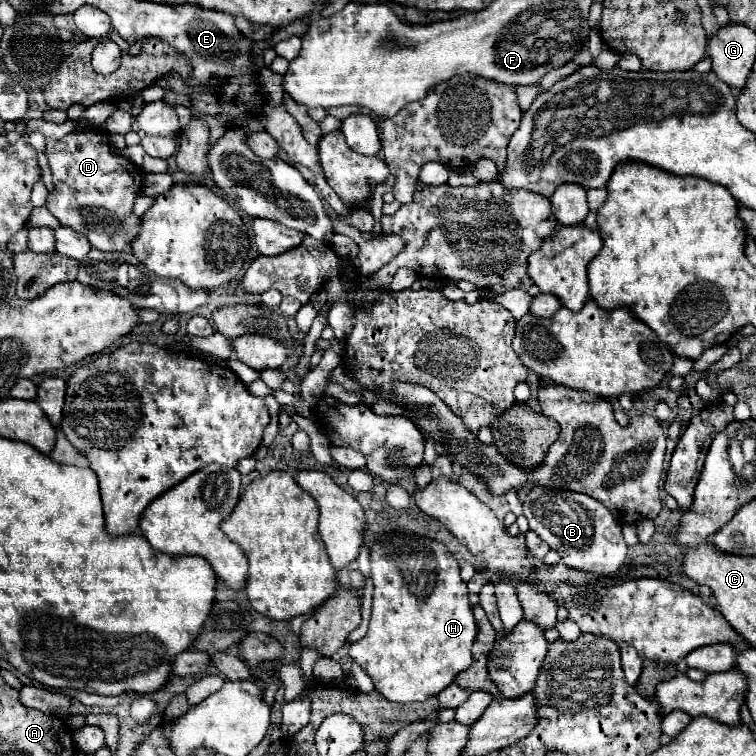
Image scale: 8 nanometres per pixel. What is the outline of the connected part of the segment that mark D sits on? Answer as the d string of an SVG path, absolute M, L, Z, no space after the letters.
M102 129L74 131L60 141L48 139L46 157L54 177L54 193L46 201L48 211L52 211L62 225L86 235L94 249L126 251L138 235L138 217L132 213L132 205L136 187L138 193L142 189L140 169L112 149L110 135Z

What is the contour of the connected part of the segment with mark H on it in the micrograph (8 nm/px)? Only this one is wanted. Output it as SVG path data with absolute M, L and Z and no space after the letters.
M392 533L372 545L370 579L374 583L374 601L368 633L348 643L352 657L374 681L374 687L396 703L424 701L428 695L440 693L454 677L472 663L472 643L476 639L476 619L468 601L468 587L460 577L460 567L444 543L420 537Z

